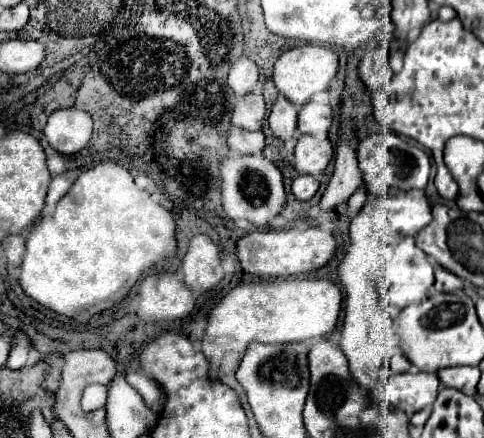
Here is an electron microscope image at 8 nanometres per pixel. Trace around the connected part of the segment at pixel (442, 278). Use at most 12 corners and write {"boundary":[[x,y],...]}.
{"boundary":[[436,265],[436,289],[456,291],[464,281]]}

